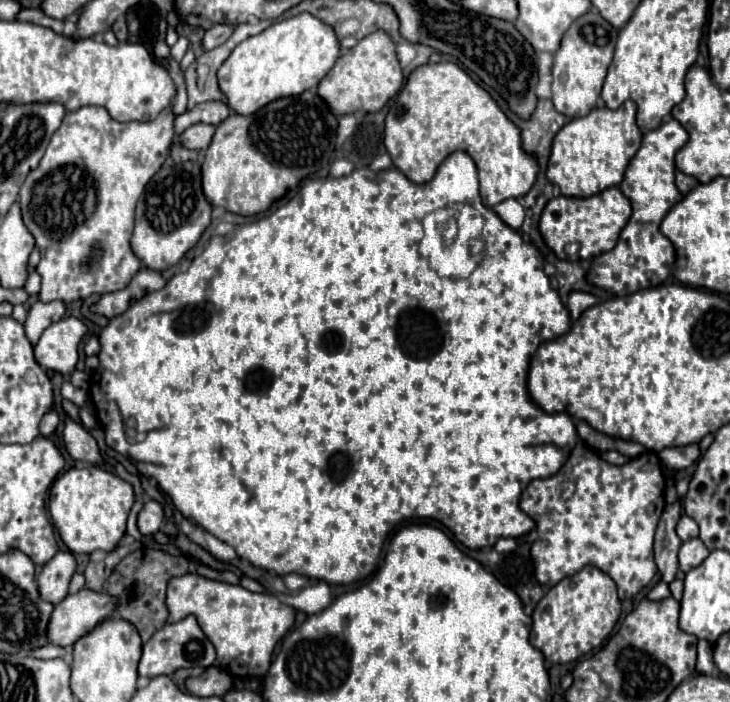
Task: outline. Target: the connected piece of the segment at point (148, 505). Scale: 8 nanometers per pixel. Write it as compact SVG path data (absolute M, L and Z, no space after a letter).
M147 500L143 504L143 510L139 512L139 518L137 518L139 532L145 534L145 536L151 536L157 530L161 530L161 526L163 526L163 508L161 508L161 504L155 502L155 500Z

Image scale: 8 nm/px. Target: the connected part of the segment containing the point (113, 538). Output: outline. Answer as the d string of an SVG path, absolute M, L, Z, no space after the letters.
M97 466L71 468L63 472L49 492L49 514L61 540L73 554L91 554L95 550L111 552L125 534L127 514L133 506L133 488L119 476Z

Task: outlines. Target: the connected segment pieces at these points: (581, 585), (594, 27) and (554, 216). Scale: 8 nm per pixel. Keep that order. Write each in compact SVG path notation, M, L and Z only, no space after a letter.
M587 566L553 586L533 610L529 642L543 652L551 664L573 662L597 648L615 628L621 614L615 582L599 568Z
M591 8L583 16L579 16L571 28L563 34L559 50L553 54L553 68L551 68L551 90L553 90L553 106L557 112L577 118L585 116L597 102L603 86L603 78L613 58L613 48L617 42L617 30L601 18L601 14Z
M607 188L601 194L589 198L553 198L539 222L539 230L547 246L559 260L591 260L609 252L631 218L631 204L619 188Z

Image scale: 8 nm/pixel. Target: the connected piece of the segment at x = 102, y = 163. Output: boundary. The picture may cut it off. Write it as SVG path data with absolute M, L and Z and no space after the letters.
M83 106L75 112L67 112L59 130L53 134L45 156L41 158L39 166L25 178L23 186L21 186L21 194L19 194L19 204L21 204L21 214L23 214L23 222L27 224L29 232L35 236L37 246L41 250L41 262L37 266L37 272L41 274L41 292L39 292L39 300L41 302L53 302L53 300L63 300L71 303L76 300L84 300L91 294L107 294L107 292L115 292L125 288L131 278L137 274L137 270L141 268L141 260L131 252L129 246L129 238L133 232L133 212L135 212L135 204L139 200L139 196L143 194L147 182L153 178L153 174L163 166L165 158L169 156L171 144L175 138L175 128L173 128L173 106L165 108L155 120L149 122L117 122L113 120L105 108L101 106Z

